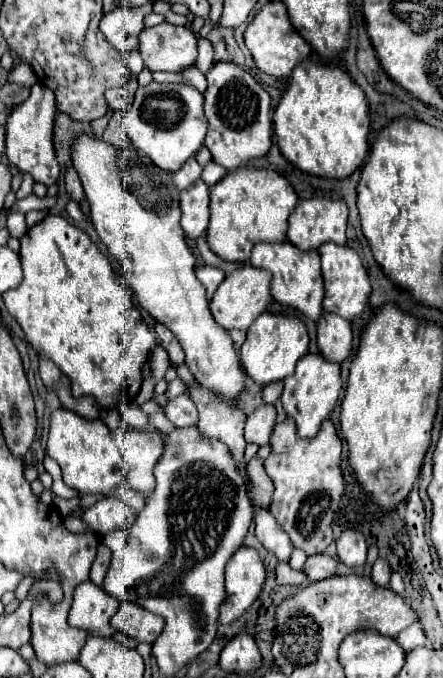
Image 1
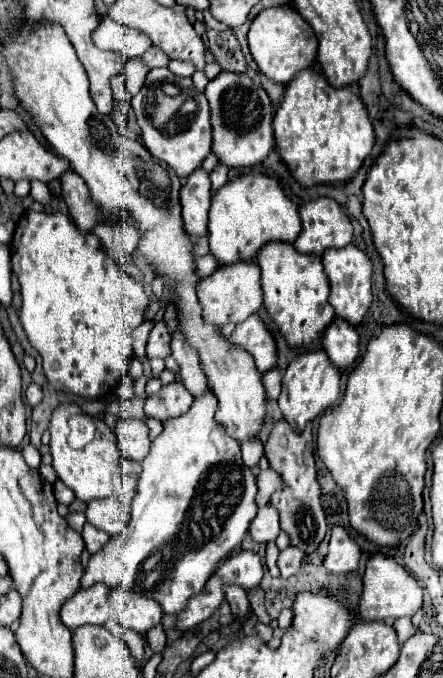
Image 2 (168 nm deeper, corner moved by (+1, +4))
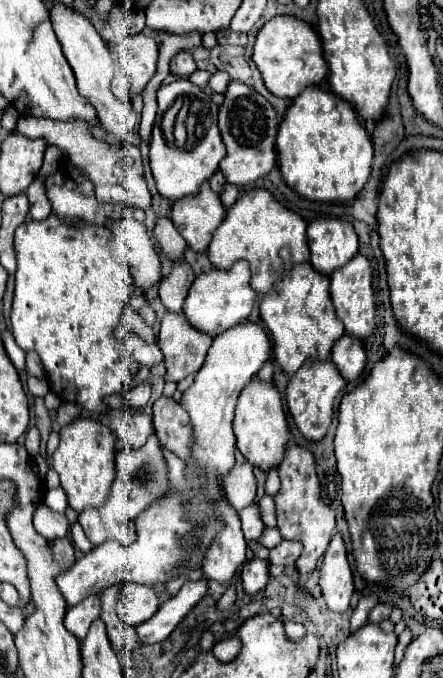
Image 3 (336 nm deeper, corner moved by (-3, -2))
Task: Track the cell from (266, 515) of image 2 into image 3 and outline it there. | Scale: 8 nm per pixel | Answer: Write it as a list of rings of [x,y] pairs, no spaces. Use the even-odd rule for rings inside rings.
[[[249,506],[245,510],[239,512],[241,514],[241,524],[243,524],[243,534],[247,540],[257,542],[257,538],[261,536],[261,532],[265,530],[261,516],[259,516],[259,508],[257,506]]]

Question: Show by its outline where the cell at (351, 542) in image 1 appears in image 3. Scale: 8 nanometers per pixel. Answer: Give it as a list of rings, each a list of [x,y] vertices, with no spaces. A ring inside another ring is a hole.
[[[335,534],[325,552],[325,560],[319,572],[319,588],[333,612],[345,612],[353,594],[353,574],[347,562],[343,538]]]

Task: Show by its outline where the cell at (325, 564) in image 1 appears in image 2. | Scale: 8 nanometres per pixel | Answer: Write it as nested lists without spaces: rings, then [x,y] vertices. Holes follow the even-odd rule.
[[[289,546],[287,550],[283,550],[281,556],[279,556],[281,576],[283,576],[283,578],[289,578],[289,576],[297,574],[297,572],[301,570],[303,558],[305,558],[305,554],[303,554],[299,548],[295,548],[295,546]]]

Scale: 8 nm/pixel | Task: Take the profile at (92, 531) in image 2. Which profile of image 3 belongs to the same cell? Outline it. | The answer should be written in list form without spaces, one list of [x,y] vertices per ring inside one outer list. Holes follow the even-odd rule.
[[[95,508],[83,510],[83,512],[79,514],[79,524],[83,526],[83,532],[85,532],[85,536],[91,540],[93,546],[99,546],[99,544],[103,544],[103,542],[107,540],[105,526],[103,526],[103,522],[101,522],[101,518],[99,518],[99,512],[97,512]]]

